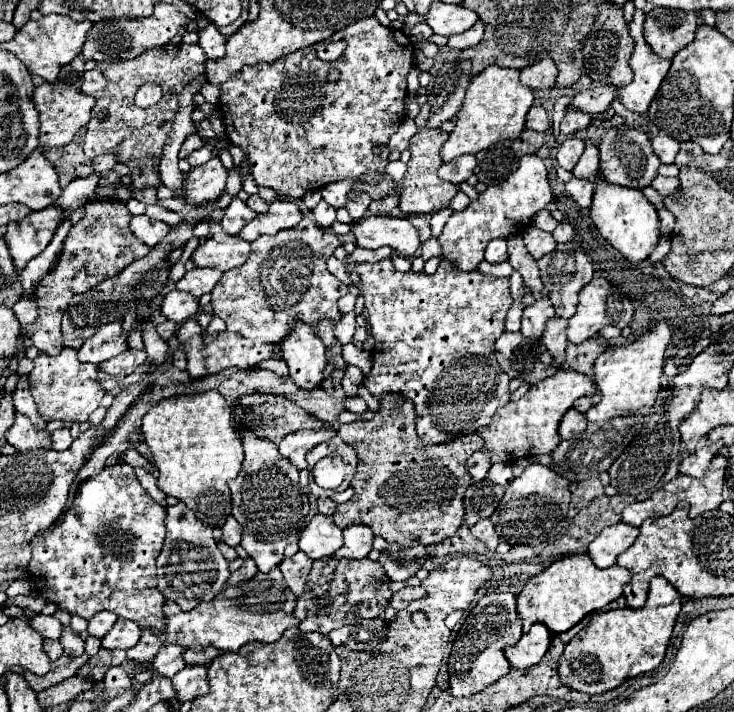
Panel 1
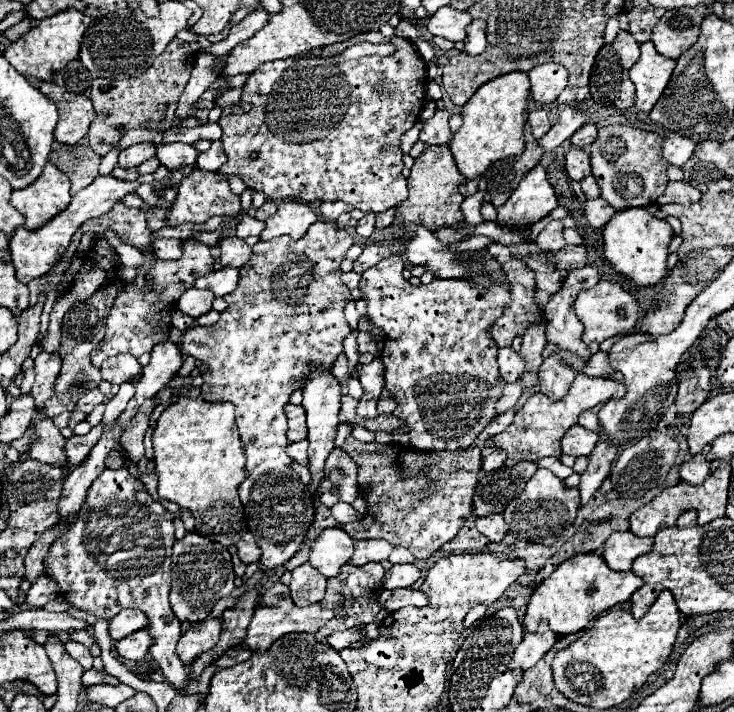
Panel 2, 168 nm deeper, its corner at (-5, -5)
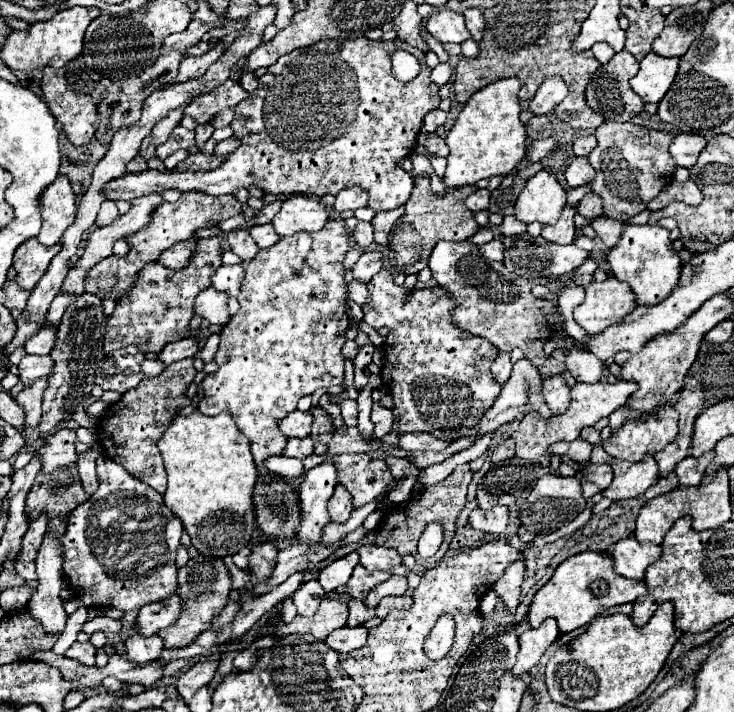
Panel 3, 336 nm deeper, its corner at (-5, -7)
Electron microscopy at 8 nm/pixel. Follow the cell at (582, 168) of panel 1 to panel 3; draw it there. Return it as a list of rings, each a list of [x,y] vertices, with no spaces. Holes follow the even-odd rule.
[[[594,192],[586,194],[584,200],[578,206],[578,214],[582,214],[586,218],[586,224],[590,224],[592,218],[596,218],[596,216],[602,214],[602,200]]]

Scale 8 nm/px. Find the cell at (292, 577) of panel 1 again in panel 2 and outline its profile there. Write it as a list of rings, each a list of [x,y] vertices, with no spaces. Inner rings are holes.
[[[308,562],[292,570],[290,580],[290,594],[296,606],[310,606],[324,598],[326,578],[316,572]]]

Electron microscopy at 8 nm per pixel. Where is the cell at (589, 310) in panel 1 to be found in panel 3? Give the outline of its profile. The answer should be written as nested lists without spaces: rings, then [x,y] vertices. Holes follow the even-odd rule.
[[[608,278],[606,282],[592,282],[586,288],[586,298],[574,308],[574,320],[586,334],[600,334],[610,324],[620,322],[636,308],[636,296],[628,284]]]

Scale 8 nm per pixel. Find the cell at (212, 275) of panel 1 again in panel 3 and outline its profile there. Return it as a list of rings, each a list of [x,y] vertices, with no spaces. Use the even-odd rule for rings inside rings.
[[[240,264],[234,266],[220,266],[212,276],[212,286],[228,296],[238,296],[240,284],[244,280],[244,268]]]

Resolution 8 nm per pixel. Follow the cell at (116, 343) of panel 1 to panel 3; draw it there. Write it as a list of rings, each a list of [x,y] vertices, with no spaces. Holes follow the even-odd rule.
[[[204,238],[196,246],[192,264],[188,264],[184,270],[170,270],[160,262],[144,266],[130,294],[116,302],[116,310],[106,322],[108,330],[104,338],[104,350],[112,352],[116,348],[136,344],[146,354],[160,354],[162,348],[174,340],[198,336],[200,329],[190,330],[190,318],[194,316],[194,298],[202,290],[212,286],[210,278],[222,266],[222,252],[222,238]]]

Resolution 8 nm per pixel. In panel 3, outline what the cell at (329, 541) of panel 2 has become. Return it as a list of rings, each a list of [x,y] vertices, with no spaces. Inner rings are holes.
[[[352,552],[352,554],[344,556],[344,558],[334,560],[334,562],[328,564],[326,568],[322,568],[318,582],[322,584],[324,592],[330,594],[330,592],[334,592],[338,586],[344,586],[344,584],[350,580],[352,570],[356,568],[356,564],[358,564],[358,552]]]

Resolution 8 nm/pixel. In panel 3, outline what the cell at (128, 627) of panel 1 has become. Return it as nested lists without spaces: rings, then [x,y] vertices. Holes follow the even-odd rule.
[[[134,634],[126,640],[126,658],[138,666],[158,660],[162,650],[164,650],[164,642],[160,640],[158,634],[156,636]]]

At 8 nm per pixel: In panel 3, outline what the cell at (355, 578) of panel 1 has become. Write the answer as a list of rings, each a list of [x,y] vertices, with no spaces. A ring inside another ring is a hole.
[[[358,564],[358,566],[354,568],[354,574],[352,574],[352,578],[348,580],[348,584],[340,586],[338,592],[344,592],[344,594],[348,594],[350,598],[356,598],[356,600],[364,600],[364,598],[368,596],[368,592],[370,592],[376,584],[380,584],[380,582],[384,582],[384,580],[388,580],[388,578],[390,578],[388,572],[368,572],[366,568],[362,568],[362,566]]]

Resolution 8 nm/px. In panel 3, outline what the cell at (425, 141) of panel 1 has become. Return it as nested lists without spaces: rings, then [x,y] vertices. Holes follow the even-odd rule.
[[[418,174],[414,178],[414,190],[412,190],[408,202],[404,204],[406,212],[398,220],[398,224],[394,226],[394,230],[390,234],[404,234],[404,246],[424,248],[424,252],[420,252],[420,260],[428,262],[428,256],[432,254],[432,248],[436,246],[436,242],[440,242],[440,240],[468,240],[470,236],[474,236],[478,232],[478,224],[474,220],[474,214],[464,204],[464,198],[468,198],[474,192],[476,192],[474,186],[462,186],[456,190],[448,190],[440,198],[432,192],[430,178],[426,174]]]

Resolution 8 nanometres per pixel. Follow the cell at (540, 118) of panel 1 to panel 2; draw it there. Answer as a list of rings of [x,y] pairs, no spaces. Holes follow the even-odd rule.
[[[534,110],[534,112],[530,112],[528,114],[528,122],[532,126],[532,134],[534,134],[536,140],[540,140],[552,128],[552,122],[550,122],[546,110]]]

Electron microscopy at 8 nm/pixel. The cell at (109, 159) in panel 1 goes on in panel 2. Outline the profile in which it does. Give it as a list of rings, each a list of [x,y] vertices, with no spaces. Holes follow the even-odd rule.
[[[148,142],[136,144],[136,146],[130,146],[130,148],[126,148],[126,150],[122,150],[118,154],[118,166],[122,166],[122,168],[136,168],[144,160],[152,158],[154,154],[156,154],[156,146],[154,144],[148,144]]]

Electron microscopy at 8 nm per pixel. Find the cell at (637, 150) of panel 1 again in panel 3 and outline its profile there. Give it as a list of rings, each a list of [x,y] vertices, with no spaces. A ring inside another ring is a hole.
[[[604,122],[596,128],[594,136],[598,138],[598,146],[588,156],[592,168],[596,170],[592,190],[602,198],[604,216],[626,222],[646,210],[652,196],[658,196],[660,190],[672,180],[676,164],[668,152],[668,146],[674,136],[670,132],[652,130],[634,122]]]

